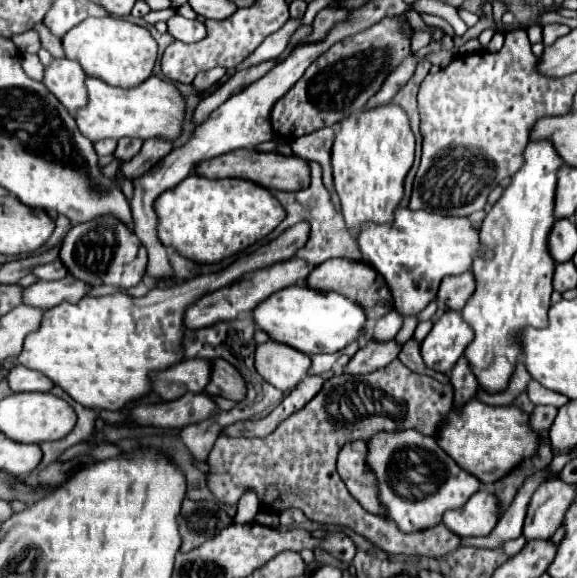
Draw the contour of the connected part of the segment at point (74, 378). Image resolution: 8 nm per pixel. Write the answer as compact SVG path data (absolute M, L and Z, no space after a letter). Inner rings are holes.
M299 222L285 230L279 238L259 246L255 252L237 258L229 268L191 278L181 286L173 286L173 290L153 288L141 298L117 292L111 296L87 296L77 304L63 302L47 310L41 328L25 338L17 362L43 372L75 402L87 408L113 412L123 410L129 402L151 392L151 372L165 370L183 360L181 340L187 306L205 294L229 286L229 282L239 280L247 272L293 258L293 254L305 246L305 238L309 238L309 226Z

